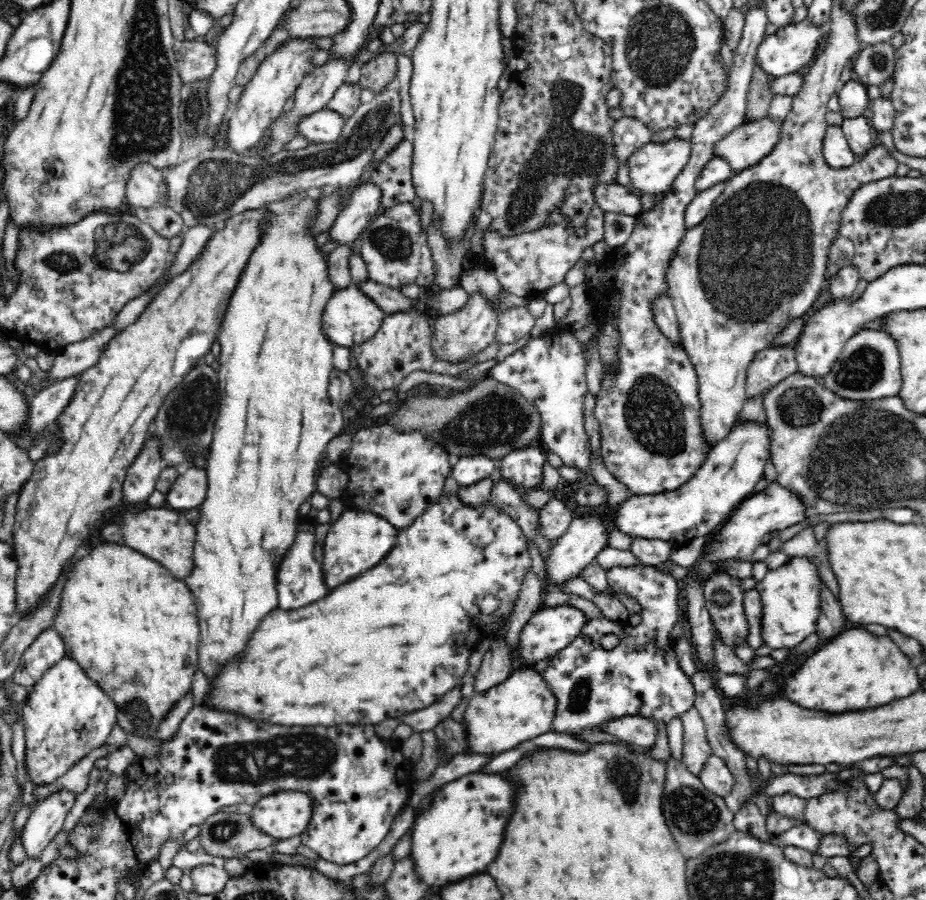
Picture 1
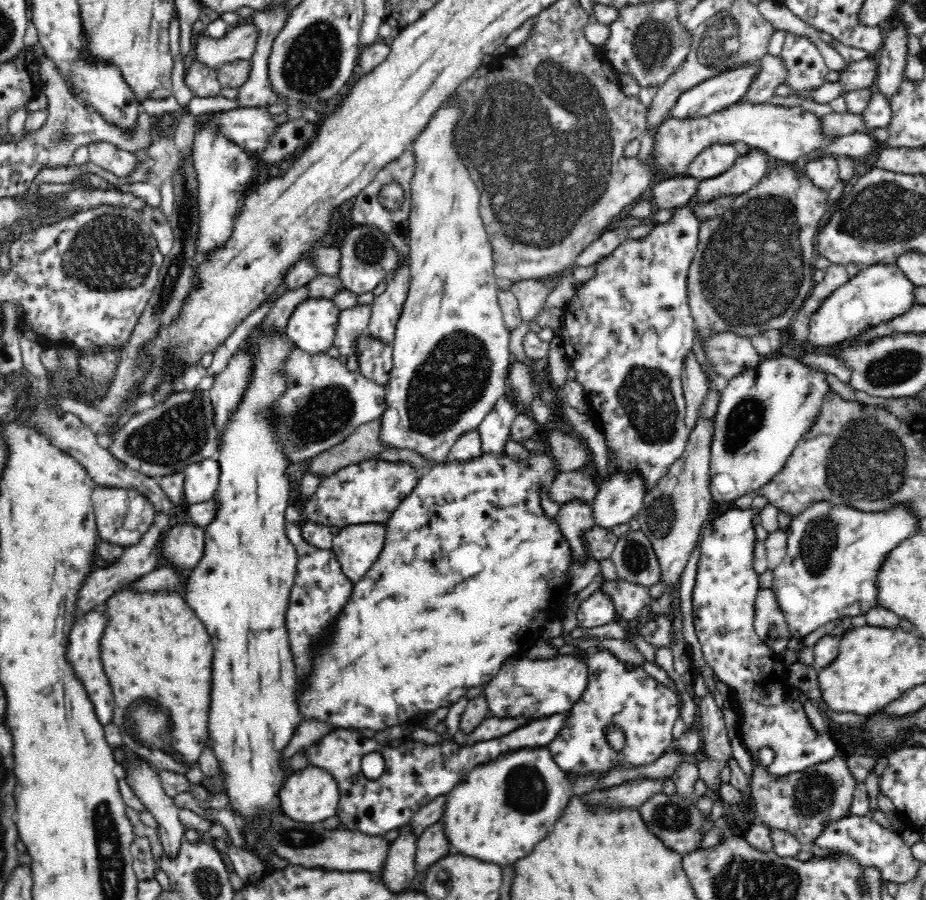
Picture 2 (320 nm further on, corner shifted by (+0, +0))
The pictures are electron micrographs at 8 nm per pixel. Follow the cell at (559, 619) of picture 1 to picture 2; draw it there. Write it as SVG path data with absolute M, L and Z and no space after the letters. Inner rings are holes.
M598 591L584 599L576 612L578 628L592 629L617 619L618 615L611 600L603 592Z

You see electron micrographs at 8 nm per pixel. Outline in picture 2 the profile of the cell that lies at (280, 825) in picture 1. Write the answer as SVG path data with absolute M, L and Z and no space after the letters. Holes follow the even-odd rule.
M308 766L302 770L290 773L277 792L276 797L280 801L282 813L290 821L314 824L323 822L336 815L338 804L340 804L340 795L337 787L336 781L328 773Z

